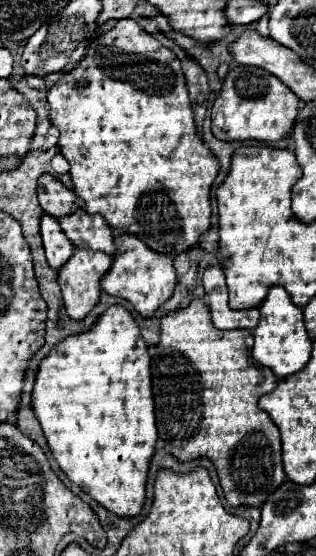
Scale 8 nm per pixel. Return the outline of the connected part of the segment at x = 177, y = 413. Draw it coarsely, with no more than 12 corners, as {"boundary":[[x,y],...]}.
{"boundary":[[201,299],[151,347],[157,431],[209,457],[229,505],[285,481],[275,387]]}

